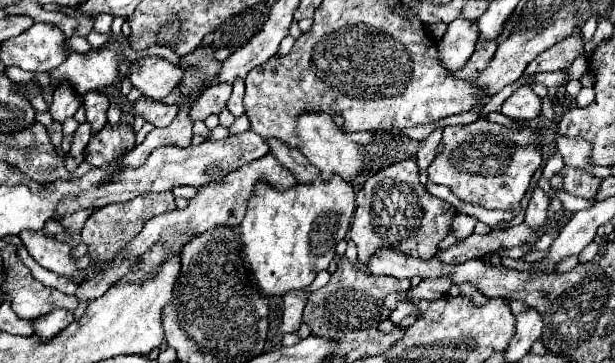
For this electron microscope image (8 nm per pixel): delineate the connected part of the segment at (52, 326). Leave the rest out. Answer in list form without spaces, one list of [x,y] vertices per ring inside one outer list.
[[[57,309],[57,311],[51,311],[43,317],[37,317],[33,319],[33,325],[35,325],[35,335],[41,339],[41,341],[51,341],[55,335],[59,335],[59,331],[63,331],[71,321],[67,321],[67,311],[65,309]]]

